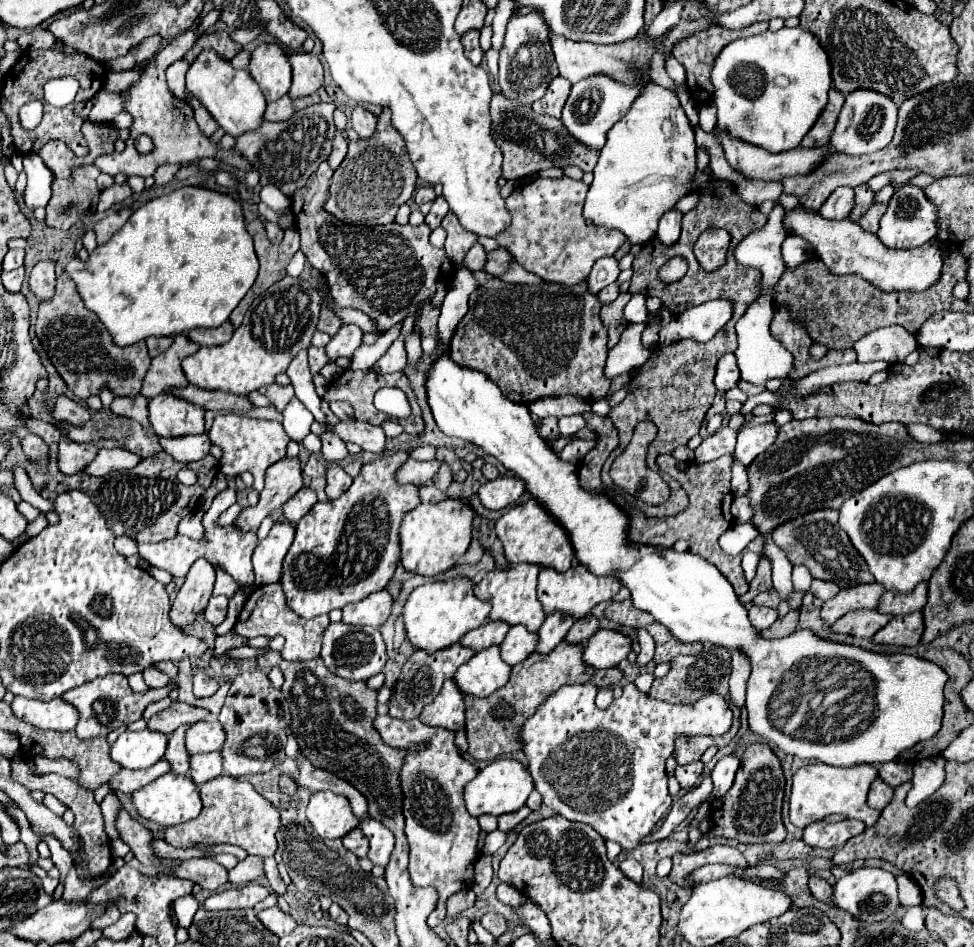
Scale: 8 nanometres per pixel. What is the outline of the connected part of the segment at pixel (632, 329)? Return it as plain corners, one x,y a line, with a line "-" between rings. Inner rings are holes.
630,324
622,332
620,342
610,350
606,366
604,366
604,376
608,380
614,380
630,372
630,368
644,364
653,355
654,350
646,349
640,344
640,336
644,328
646,324

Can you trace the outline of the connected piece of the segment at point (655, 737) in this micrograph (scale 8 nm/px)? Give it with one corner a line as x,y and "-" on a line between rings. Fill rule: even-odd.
632,682
624,686
624,694
614,700
606,710
598,710
598,706
594,704
594,696
596,696
596,686
592,684
566,684
564,688
558,688
556,692
552,692
544,704
540,704
540,708
534,712
534,716
530,716
524,726
522,726
522,742
524,742
524,752
528,758
528,770
534,778
536,790
542,796
542,802
546,806
550,806
556,814
568,818
568,820
576,820
576,822
584,822
590,824
604,840
612,840
618,842
622,846
622,850
634,850
648,834
652,834
652,830
664,820
666,812
670,810
672,798
668,794
668,778
666,778
666,760
672,756
674,752
674,742
678,736
690,736
690,734
706,734
706,736
720,736
724,732
728,732
730,724
732,724
732,710
728,706
728,702
724,698
720,698
718,694
706,694
702,696
696,704
668,704
668,702
660,702
656,698
650,698
648,694
642,694

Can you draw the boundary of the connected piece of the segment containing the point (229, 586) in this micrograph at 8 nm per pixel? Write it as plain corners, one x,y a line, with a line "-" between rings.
216,570
216,580
212,592
213,596
225,595
228,598
231,598
236,588
242,588
243,590
252,590
251,587
242,586
235,580
232,580
232,578
230,578
230,576
228,576
224,570

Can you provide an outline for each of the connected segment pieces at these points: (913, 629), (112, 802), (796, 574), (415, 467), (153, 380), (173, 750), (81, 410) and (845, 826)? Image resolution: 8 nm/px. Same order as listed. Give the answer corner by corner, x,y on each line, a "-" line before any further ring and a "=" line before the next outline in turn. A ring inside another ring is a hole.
912,612
908,616
894,616
890,624
874,634
874,642
884,644
900,644
900,646
916,646
924,634
924,618
922,612
=
108,792
100,805
104,818
105,832
111,841
119,839
116,829
116,816
118,816
120,806
122,806
122,802
120,802
120,798
114,792
=
794,566
792,582
794,582
794,590
798,590
798,592
806,592
806,588
808,588
810,582
812,582
812,576
810,576
808,568
804,568
804,566
=
408,458
396,472
396,480
402,484
414,482
414,484
426,484
440,468
438,460
430,460
430,462
418,462
414,458
=
178,334
174,338
174,344
164,354
160,354
152,360
152,366
142,384
142,396
154,398
154,396
162,394
166,388
186,386
188,380
184,376
180,362
184,356
194,354
198,348
200,346
196,342
190,342
188,336
=
180,726
176,732
172,732
172,736
168,738
168,750
166,750
166,758
172,764
172,772
182,776
190,770
190,754
184,744
186,728
188,726
=
66,394
58,396
52,416
55,420
68,422
74,426
82,426
91,418
90,410
86,406
80,406
72,398
68,398
=
845,819
832,824
814,822
804,828
802,840
812,848
840,848
850,838
858,836
864,830
864,824
856,819

